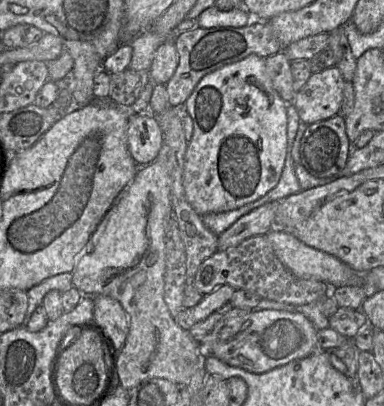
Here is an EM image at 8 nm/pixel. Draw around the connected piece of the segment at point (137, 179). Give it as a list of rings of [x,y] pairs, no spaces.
[[[153,161],[151,164],[146,166],[139,166],[139,170],[135,175],[133,181],[129,186],[126,186],[122,192],[116,198],[116,204],[111,208],[111,210],[106,215],[106,226],[100,236],[97,244],[92,253],[81,252],[75,264],[74,270],[72,272],[72,283],[75,288],[77,288],[82,294],[89,296],[105,295],[116,299],[123,307],[127,316],[129,318],[129,334],[123,349],[119,350],[119,357],[117,362],[117,370],[119,376],[120,385],[126,389],[130,390],[141,384],[143,381],[152,378],[162,378],[167,379],[180,387],[186,386],[192,375],[200,368],[204,367],[204,359],[202,358],[197,350],[194,338],[191,336],[188,330],[181,328],[172,315],[164,300],[164,272],[165,272],[165,233],[166,233],[166,223],[168,219],[173,216],[173,209],[171,205],[171,191],[170,191],[170,178],[168,176],[167,170],[165,168],[164,161]]]

